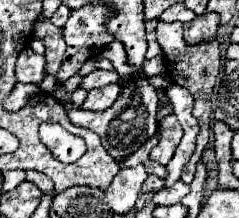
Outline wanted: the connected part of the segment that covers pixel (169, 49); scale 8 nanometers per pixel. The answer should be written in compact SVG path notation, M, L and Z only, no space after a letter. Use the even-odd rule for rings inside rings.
M159 20L157 24L157 40L163 48L163 54L165 54L165 62L167 62L167 70L169 70L169 76L175 84L187 88L191 92L191 96L195 98L195 108L193 108L193 116L197 118L199 126L201 126L201 132L197 136L197 148L195 148L195 154L191 156L191 160L187 162L183 174L181 174L181 180L185 184L191 184L193 180L193 174L195 174L195 166L197 162L201 160L203 156L203 150L205 146L209 144L209 124L211 124L211 100L209 100L209 94L207 90L213 90L215 86L215 78L219 74L219 66L221 66L221 50L219 50L219 42L213 38L213 40L207 40L207 42L201 42L201 44L187 44L183 40L183 28L179 22L163 22Z

